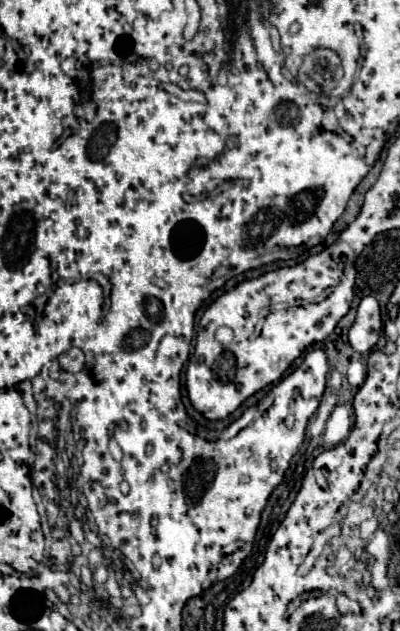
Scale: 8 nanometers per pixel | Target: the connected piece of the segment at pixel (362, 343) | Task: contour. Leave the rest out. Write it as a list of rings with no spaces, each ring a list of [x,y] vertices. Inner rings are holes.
[[[368,295],[360,301],[358,317],[348,331],[348,341],[352,349],[358,353],[370,351],[378,341],[380,329],[382,329],[382,319],[380,319],[378,301],[372,295]]]

